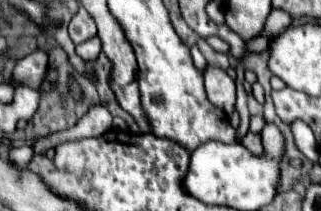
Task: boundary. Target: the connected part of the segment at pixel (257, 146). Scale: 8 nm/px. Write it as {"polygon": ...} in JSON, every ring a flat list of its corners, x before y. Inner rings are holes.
{"polygon":[[247,131,247,135,241,139,241,143,243,143,253,155,261,155,261,151,263,151,261,135,259,135,259,133,251,133,251,131]]}

